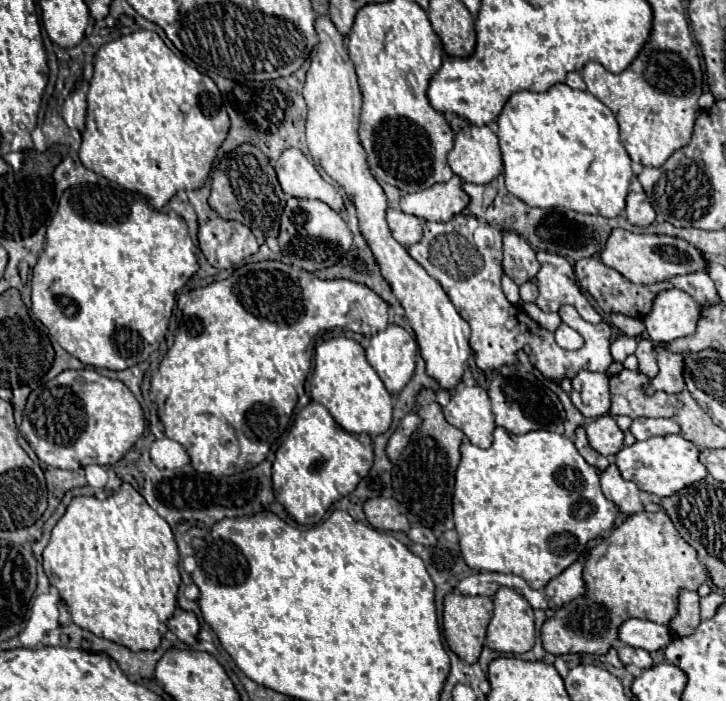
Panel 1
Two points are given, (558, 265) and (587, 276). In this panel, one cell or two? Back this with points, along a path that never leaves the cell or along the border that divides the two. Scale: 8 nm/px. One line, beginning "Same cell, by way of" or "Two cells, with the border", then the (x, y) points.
Two cells, with the border (574, 264), (573, 267), (575, 268), (579, 287), (605, 316)

